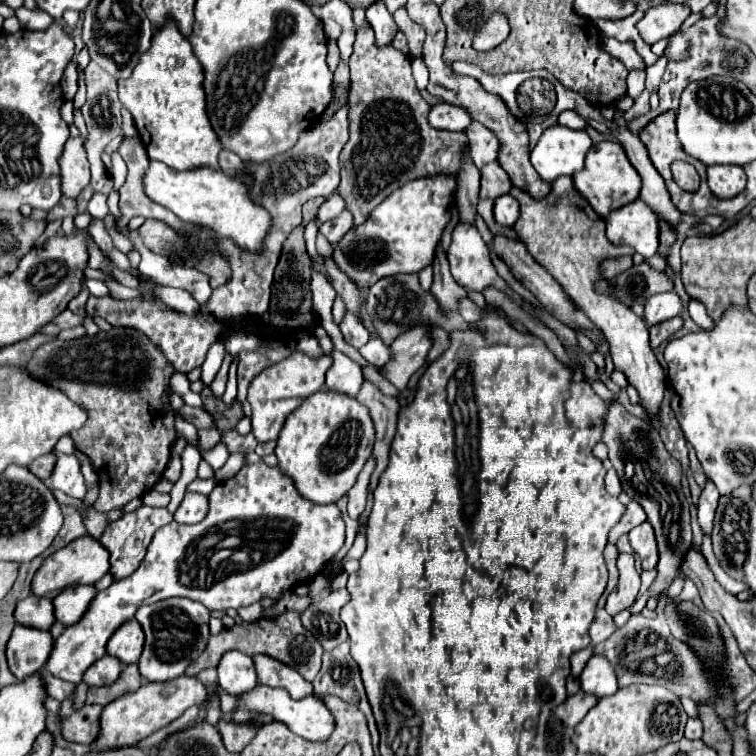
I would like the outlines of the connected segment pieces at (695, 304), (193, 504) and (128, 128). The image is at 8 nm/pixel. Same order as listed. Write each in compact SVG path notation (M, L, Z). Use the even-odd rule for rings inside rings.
M689 301L689 317L701 327L701 329L711 329L713 327L713 319L705 313L705 307L699 301Z
M185 493L185 499L181 501L175 521L177 523L199 523L205 519L209 511L209 497L201 493Z
M122 108L121 114L123 120L122 129L123 129L124 136L125 137L138 136L138 131L130 112L127 109Z

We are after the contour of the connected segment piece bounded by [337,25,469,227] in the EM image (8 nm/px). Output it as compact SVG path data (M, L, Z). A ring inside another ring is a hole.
M371 25L357 33L353 43L353 53L349 57L351 67L351 93L349 93L349 141L341 151L341 185L337 193L343 197L345 207L353 215L353 227L363 225L369 219L369 213L395 189L405 185L407 181L435 175L435 173L451 173L455 175L463 165L463 151L469 143L465 133L441 131L429 125L427 115L431 107L423 101L419 89L415 87L415 79L411 75L411 61L401 51L391 45L379 49L375 47L375 35Z

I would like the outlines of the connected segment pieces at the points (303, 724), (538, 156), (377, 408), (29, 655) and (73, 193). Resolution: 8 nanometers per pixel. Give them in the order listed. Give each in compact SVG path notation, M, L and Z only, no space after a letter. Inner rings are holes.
M257 685L255 689L239 695L239 703L231 713L231 721L237 725L257 725L257 723L261 725L261 719L259 719L261 715L269 715L273 721L285 723L295 735L299 735L307 741L327 741L329 733L333 733L333 715L325 707L325 703L315 695L307 695L303 699L295 701L281 687Z
M551 125L531 151L531 165L541 179L553 183L561 175L573 175L583 169L583 159L591 147L585 131L563 125Z
M363 381L363 387L357 395L357 401L365 403L371 411L371 417L373 417L373 423L375 423L375 447L373 447L373 457L377 459L377 467L371 475L371 483L369 487L375 489L381 473L385 471L387 467L387 459L389 459L389 447L391 447L391 441L395 437L395 431L397 431L397 415L399 415L399 403L395 397L387 397L383 395L375 383L371 381Z
M17 625L7 645L7 661L11 673L23 681L25 677L41 671L53 651L53 643L55 641L49 631Z
M81 137L69 139L59 159L61 167L61 193L75 199L89 183L89 163L85 155L85 143Z

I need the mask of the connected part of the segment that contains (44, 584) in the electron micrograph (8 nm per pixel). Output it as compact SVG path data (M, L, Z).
M85 535L85 537L71 541L67 547L55 551L53 555L49 555L43 561L43 565L39 567L39 571L33 577L31 591L37 597L53 599L63 589L67 589L71 585L93 585L93 583L97 583L107 571L109 571L109 551L103 549L103 545L97 539Z

